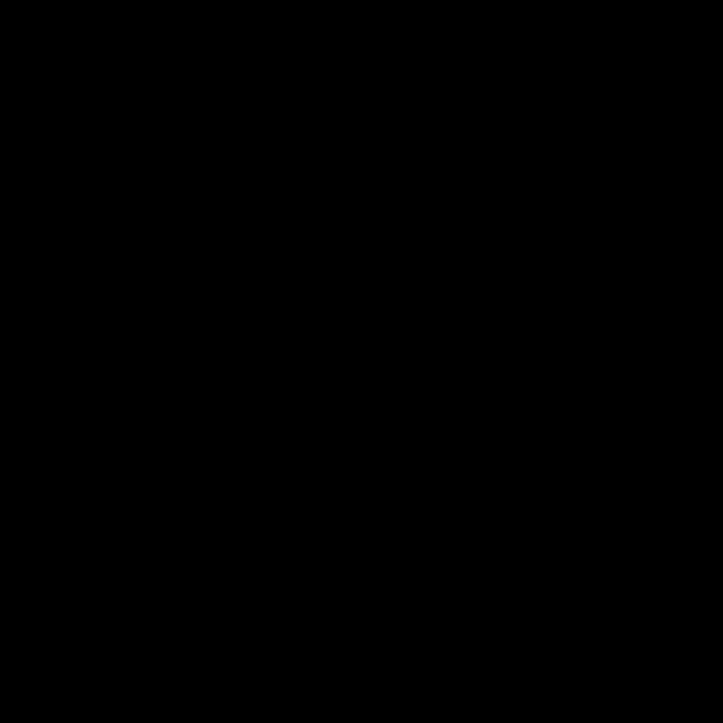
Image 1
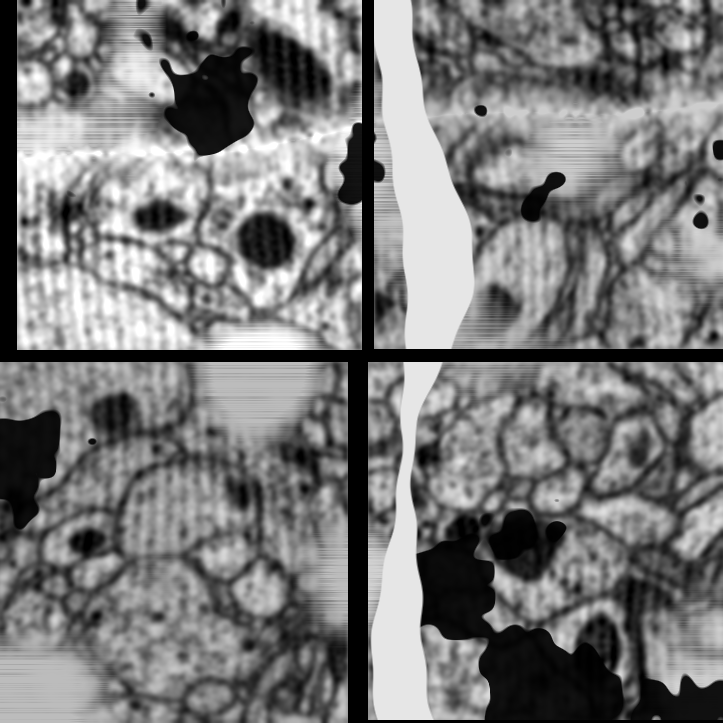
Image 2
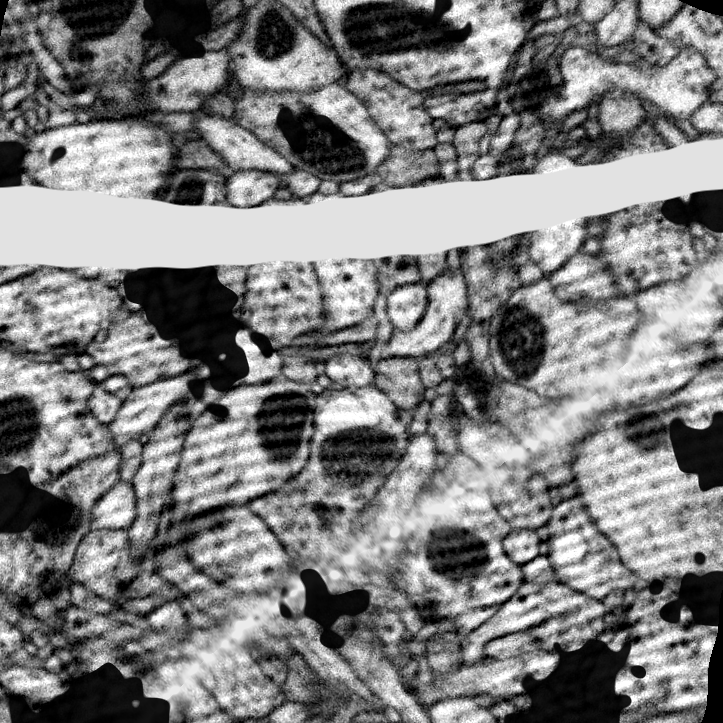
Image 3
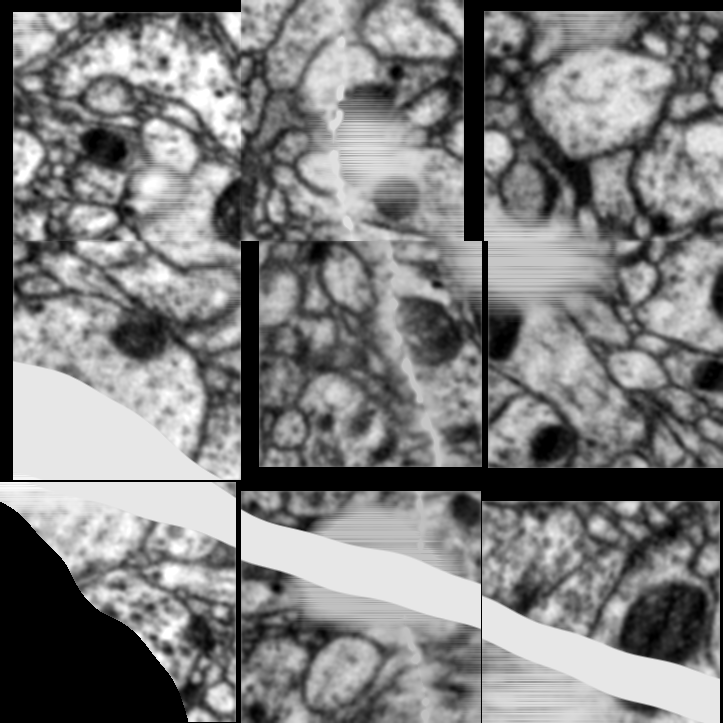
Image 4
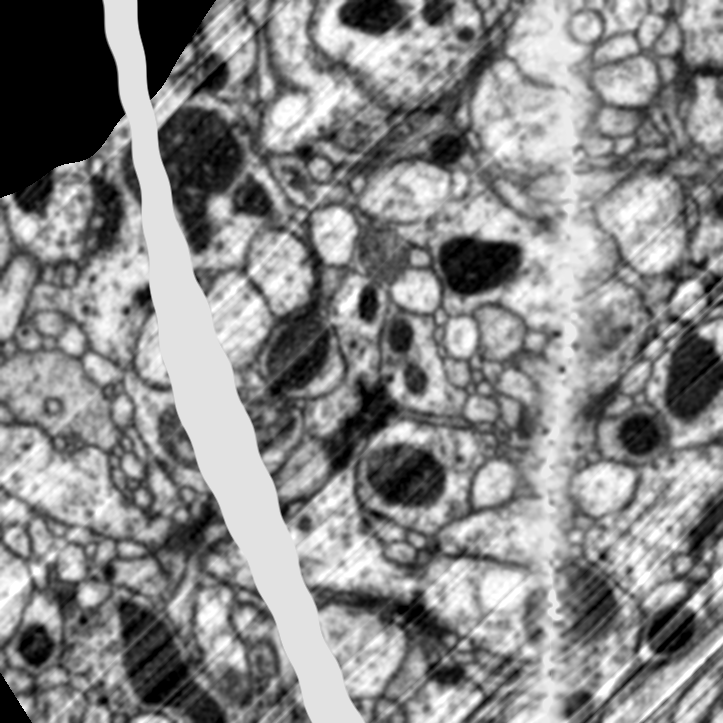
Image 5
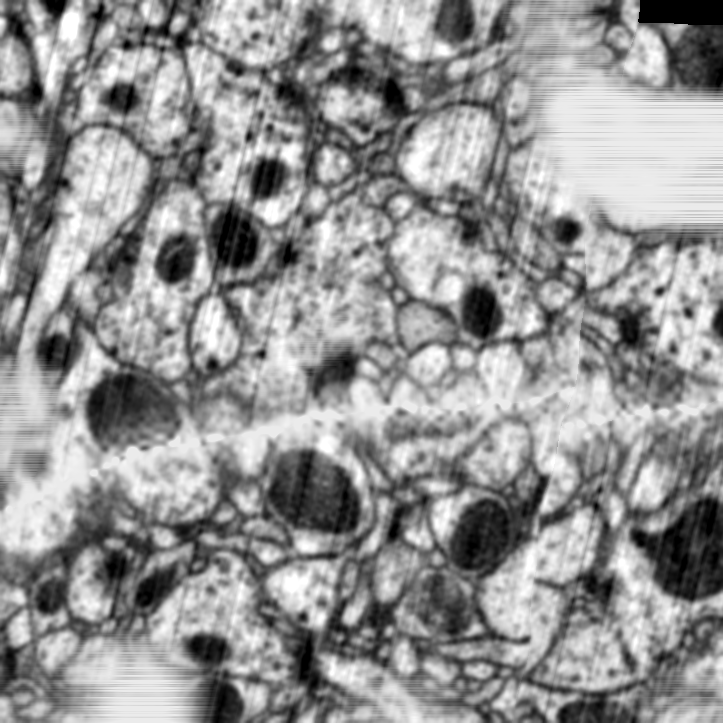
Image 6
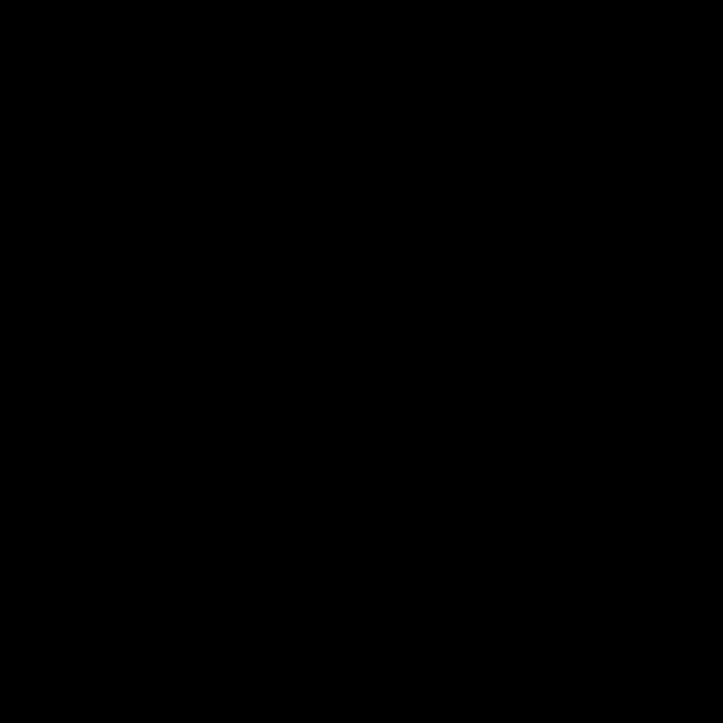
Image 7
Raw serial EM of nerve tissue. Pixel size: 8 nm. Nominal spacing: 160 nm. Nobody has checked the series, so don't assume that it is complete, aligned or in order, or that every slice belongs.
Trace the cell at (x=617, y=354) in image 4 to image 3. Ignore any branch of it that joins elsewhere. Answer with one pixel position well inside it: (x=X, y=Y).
(x=118, y=507)

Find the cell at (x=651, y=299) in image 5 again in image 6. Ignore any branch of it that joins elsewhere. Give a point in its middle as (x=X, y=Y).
(x=376, y=194)

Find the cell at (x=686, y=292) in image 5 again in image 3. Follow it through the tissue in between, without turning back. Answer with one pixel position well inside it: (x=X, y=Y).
(x=521, y=544)

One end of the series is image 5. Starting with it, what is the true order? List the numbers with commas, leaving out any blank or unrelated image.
5, 6, 4, 3, 2

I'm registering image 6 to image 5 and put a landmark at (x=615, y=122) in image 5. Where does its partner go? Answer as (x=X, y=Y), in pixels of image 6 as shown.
(x=528, y=134)

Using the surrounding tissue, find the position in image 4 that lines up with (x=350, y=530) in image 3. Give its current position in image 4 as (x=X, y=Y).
(x=443, y=396)

